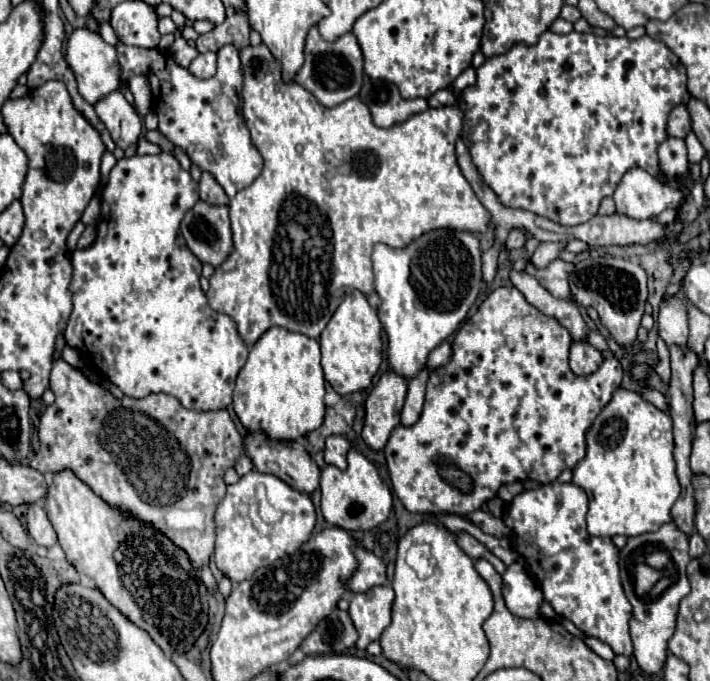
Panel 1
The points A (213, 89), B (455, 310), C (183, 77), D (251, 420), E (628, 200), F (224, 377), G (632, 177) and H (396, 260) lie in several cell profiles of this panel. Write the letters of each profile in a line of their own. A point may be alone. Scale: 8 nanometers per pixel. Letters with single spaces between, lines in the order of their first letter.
A C
B H
D
E G
F

